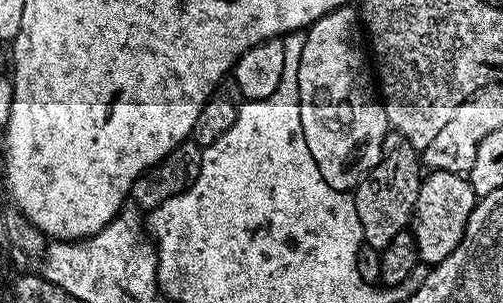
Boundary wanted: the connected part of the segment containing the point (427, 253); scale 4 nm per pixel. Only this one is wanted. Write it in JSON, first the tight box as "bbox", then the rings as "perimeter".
{"bbox":[411,171,477,266],"perimeter":[[[430,171],[420,181],[411,223],[420,263],[434,266],[444,261],[456,249],[464,236],[469,214],[475,209],[476,203],[477,197],[470,179],[462,173]]]}

